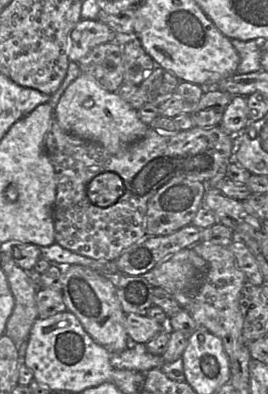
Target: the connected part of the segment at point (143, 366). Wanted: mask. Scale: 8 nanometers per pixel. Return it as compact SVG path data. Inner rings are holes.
M129 336L124 351L111 353L110 364L116 369L133 370L146 373L153 368L160 368L163 364L160 355L150 354L143 343L137 343Z

